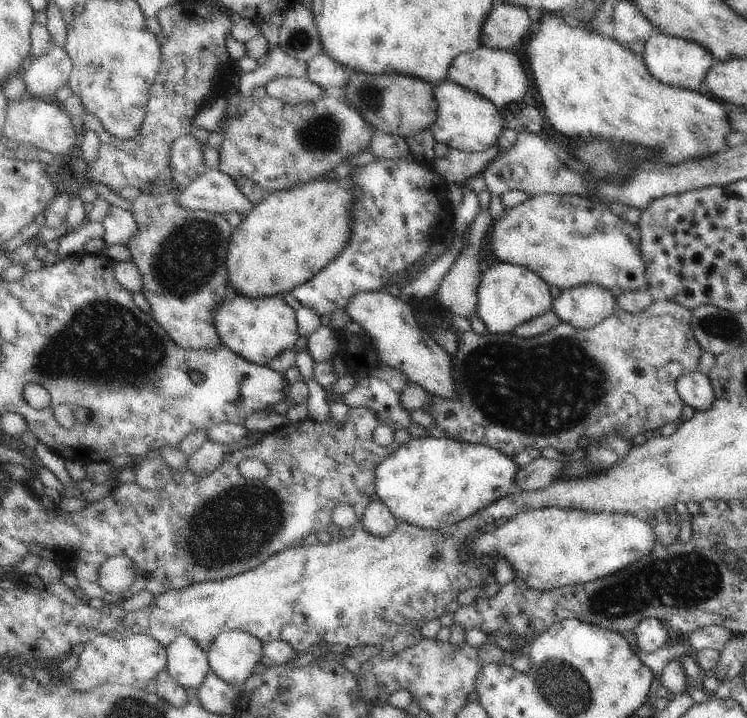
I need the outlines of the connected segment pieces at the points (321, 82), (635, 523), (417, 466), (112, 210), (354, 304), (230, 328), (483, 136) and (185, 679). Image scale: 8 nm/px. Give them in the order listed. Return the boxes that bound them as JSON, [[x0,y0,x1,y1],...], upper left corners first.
[[307,52,350,89],[494,507,657,591],[375,436,520,529],[101,205,137,246],[345,291,457,399],[213,290,299,366],[430,80,506,153],[167,635,209,688]]

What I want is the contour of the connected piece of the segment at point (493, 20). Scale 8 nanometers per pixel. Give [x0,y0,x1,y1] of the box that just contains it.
[481,3,530,50]

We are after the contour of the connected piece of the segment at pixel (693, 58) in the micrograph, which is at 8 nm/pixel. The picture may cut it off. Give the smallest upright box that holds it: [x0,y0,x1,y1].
[642,28,716,90]

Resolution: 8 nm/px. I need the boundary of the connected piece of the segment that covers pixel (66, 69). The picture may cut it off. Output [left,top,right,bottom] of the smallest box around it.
[21,45,71,99]

